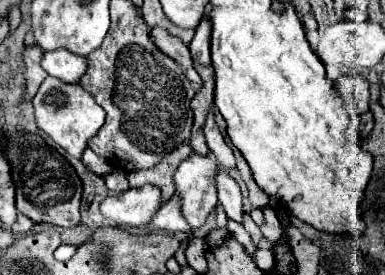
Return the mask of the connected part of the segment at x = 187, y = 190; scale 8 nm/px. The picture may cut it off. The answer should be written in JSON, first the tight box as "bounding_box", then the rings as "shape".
{"bounding_box":[173,154,217,230],"shape":[[[191,154],[183,160],[173,176],[175,190],[181,200],[181,214],[191,230],[201,228],[209,212],[217,206],[217,190],[211,180],[217,162],[207,156]]]}

